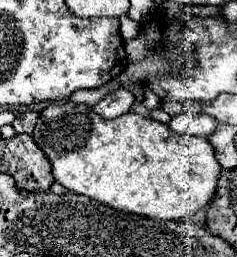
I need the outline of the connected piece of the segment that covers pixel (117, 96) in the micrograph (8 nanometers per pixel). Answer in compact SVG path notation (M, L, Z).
M118 88L116 92L108 94L104 100L100 100L94 110L102 116L102 118L116 118L122 116L124 112L130 110L130 106L134 104L134 96L130 90L126 88Z

